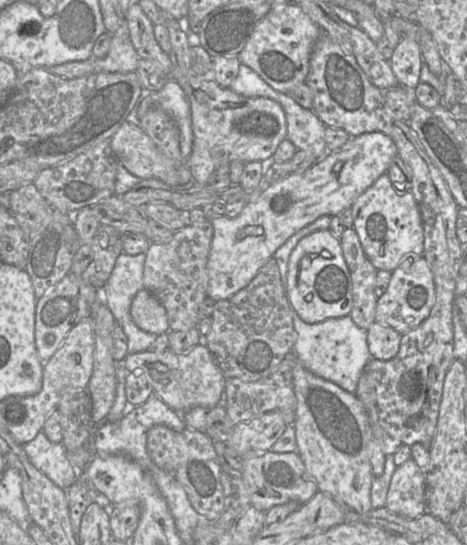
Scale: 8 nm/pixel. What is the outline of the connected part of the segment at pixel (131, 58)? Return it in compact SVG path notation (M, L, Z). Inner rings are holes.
M127 20L112 33L111 45L106 56L91 56L84 61L71 61L47 68L53 74L66 79L73 79L98 72L134 72L139 56L132 44Z

